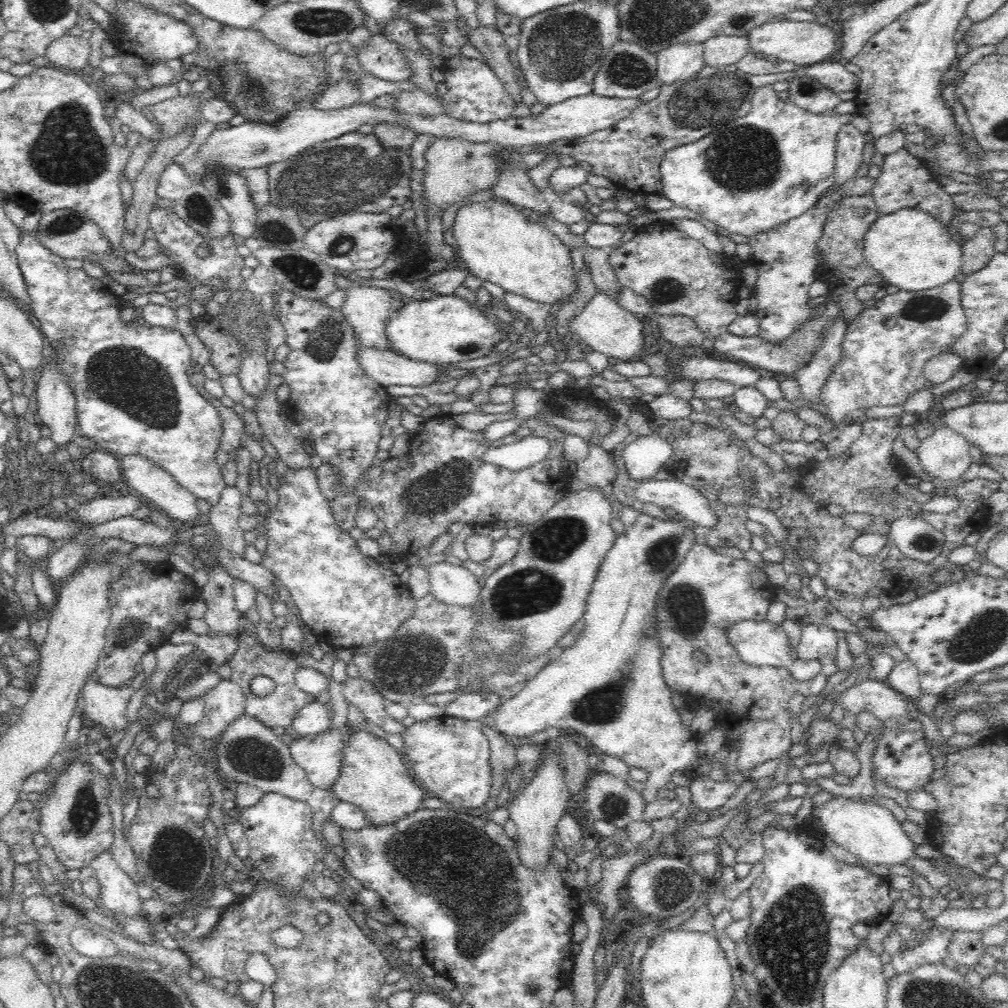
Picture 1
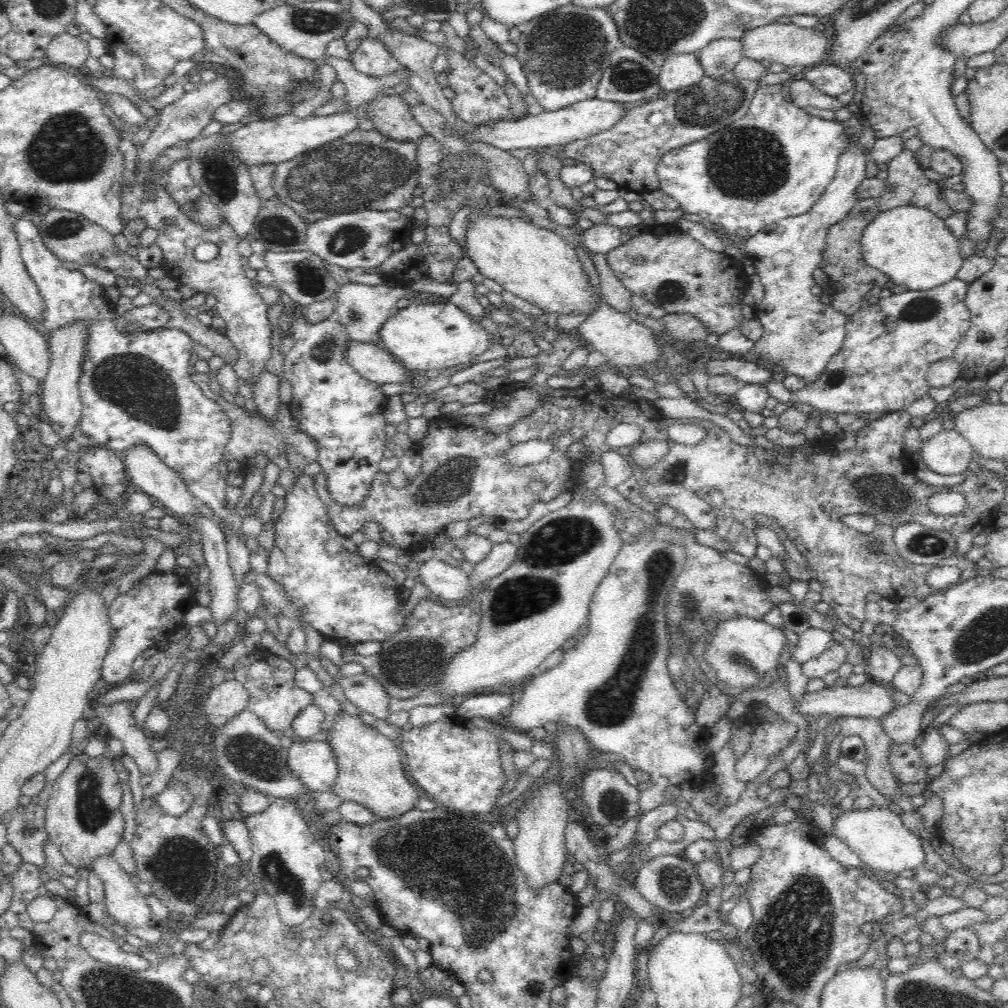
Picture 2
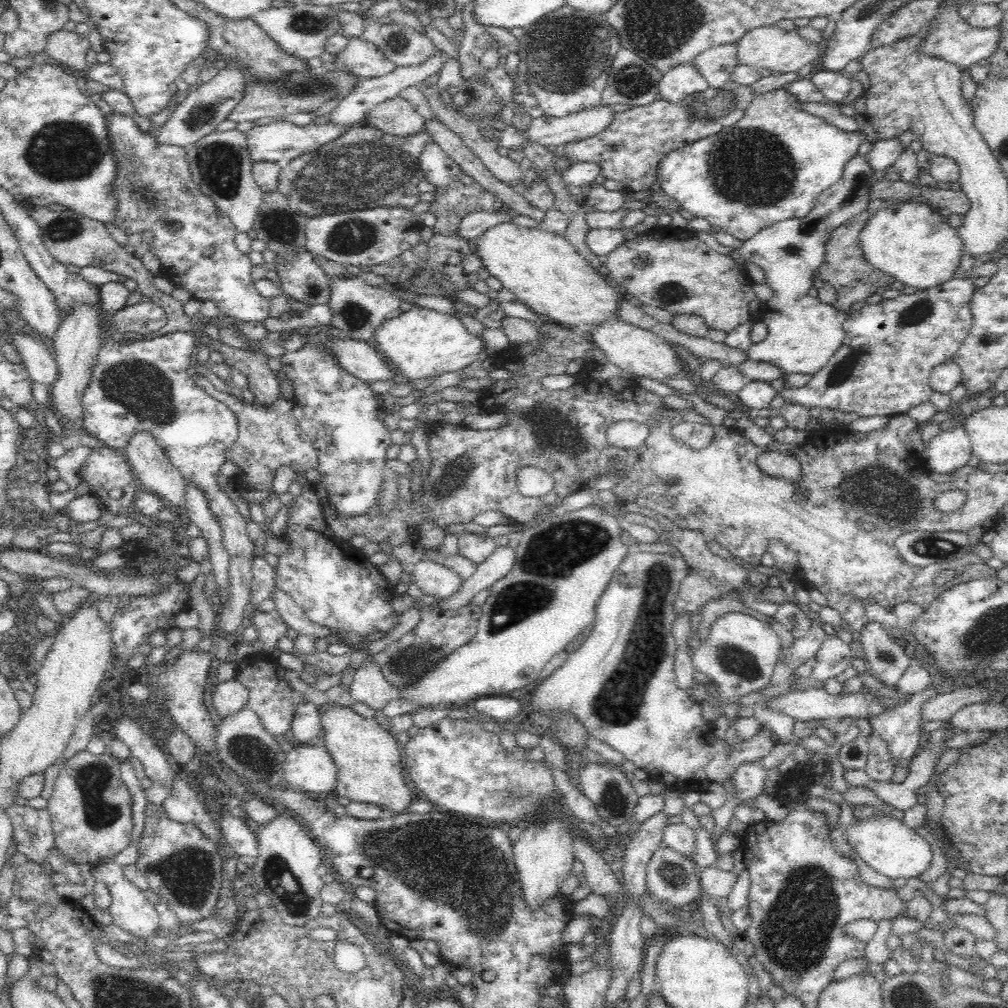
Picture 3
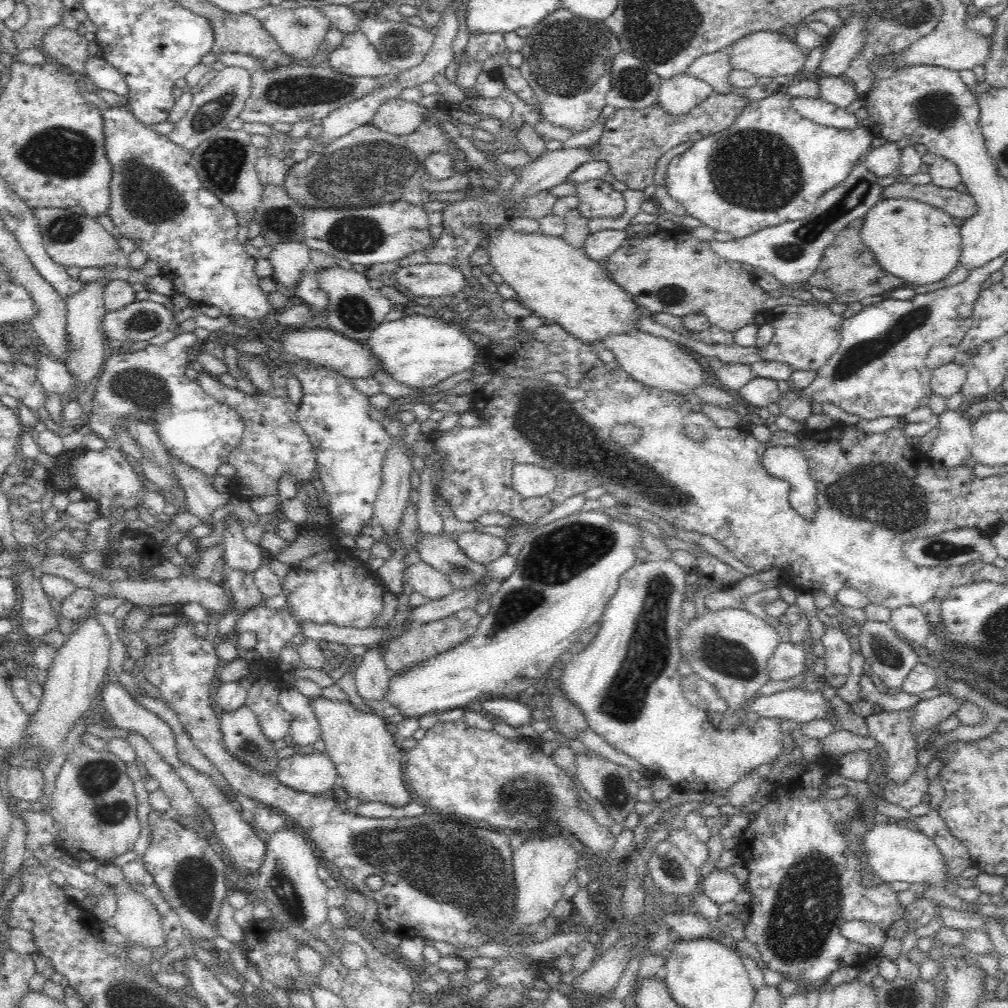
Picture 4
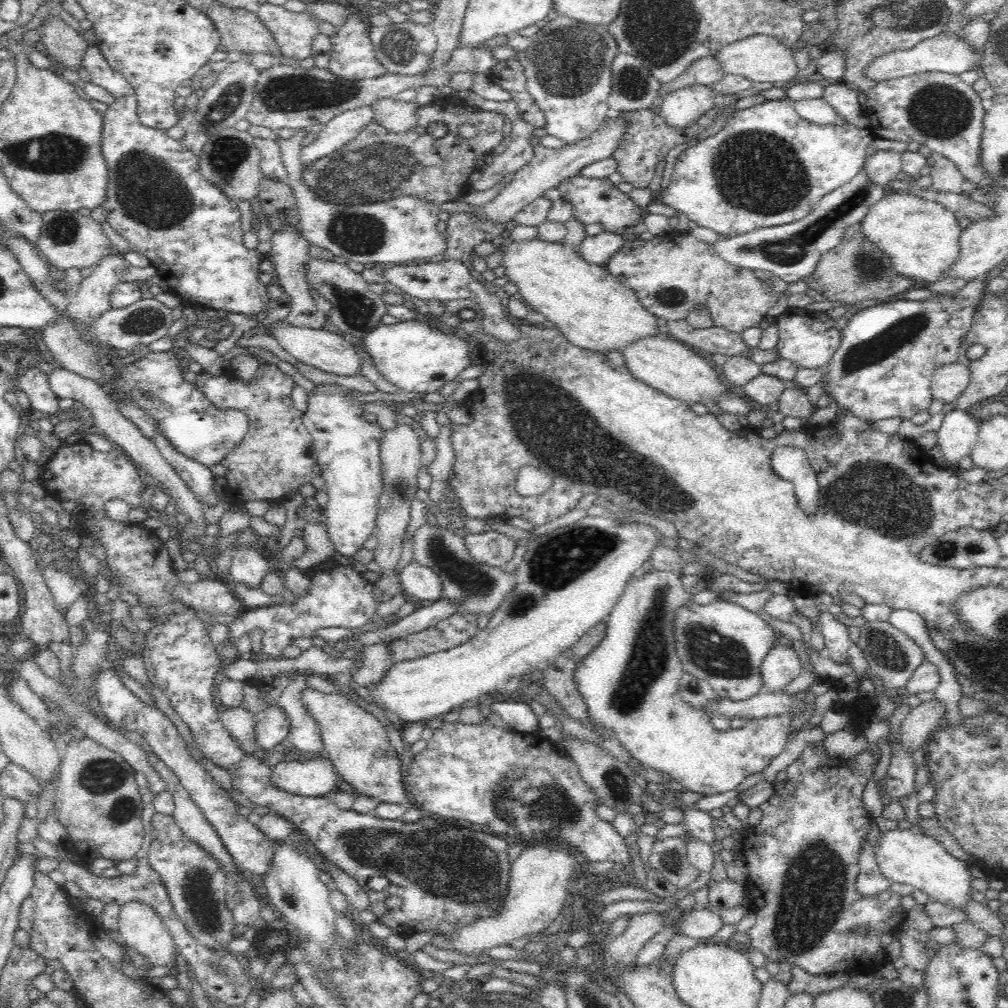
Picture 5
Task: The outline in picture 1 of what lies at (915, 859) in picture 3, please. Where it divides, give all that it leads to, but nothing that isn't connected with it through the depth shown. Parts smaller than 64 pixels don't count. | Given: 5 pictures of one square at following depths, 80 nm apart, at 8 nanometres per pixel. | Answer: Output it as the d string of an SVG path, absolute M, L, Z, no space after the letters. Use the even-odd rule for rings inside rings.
M834 796L815 812L822 820L824 832L830 840L858 856L866 864L874 866L904 866L909 860L918 858L914 843L902 829L898 818L886 807L876 803L862 803L857 799Z

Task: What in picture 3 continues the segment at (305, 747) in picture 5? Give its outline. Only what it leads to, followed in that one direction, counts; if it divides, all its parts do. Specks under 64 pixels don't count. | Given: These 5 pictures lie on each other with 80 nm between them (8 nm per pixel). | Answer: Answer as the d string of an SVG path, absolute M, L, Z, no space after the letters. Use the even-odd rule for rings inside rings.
M306 699L300 700L294 708L294 716L291 722L292 742L296 746L308 745L312 738L318 736L321 730L320 713L318 705L314 705Z

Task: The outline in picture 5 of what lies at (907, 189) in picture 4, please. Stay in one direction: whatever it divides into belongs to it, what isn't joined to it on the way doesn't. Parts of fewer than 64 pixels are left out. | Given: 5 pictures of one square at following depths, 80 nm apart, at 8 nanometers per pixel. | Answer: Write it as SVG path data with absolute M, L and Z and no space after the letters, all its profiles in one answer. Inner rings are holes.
M913 188L909 191L912 195L923 197L926 200L936 201L944 206L950 212L956 215L956 218L970 218L970 220L984 220L995 217L995 211L984 204L980 204L972 198L967 198L964 194L935 194L932 190L923 188Z

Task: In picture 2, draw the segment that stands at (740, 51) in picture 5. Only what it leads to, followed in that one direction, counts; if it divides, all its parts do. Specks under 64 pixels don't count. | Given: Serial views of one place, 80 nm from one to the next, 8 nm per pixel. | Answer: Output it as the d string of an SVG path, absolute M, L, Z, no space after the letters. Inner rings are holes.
M767 24L753 28L742 38L742 57L756 62L766 62L774 69L789 69L796 66L812 68L824 61L830 48L830 42L823 33L815 32L811 28L798 27L789 24Z

